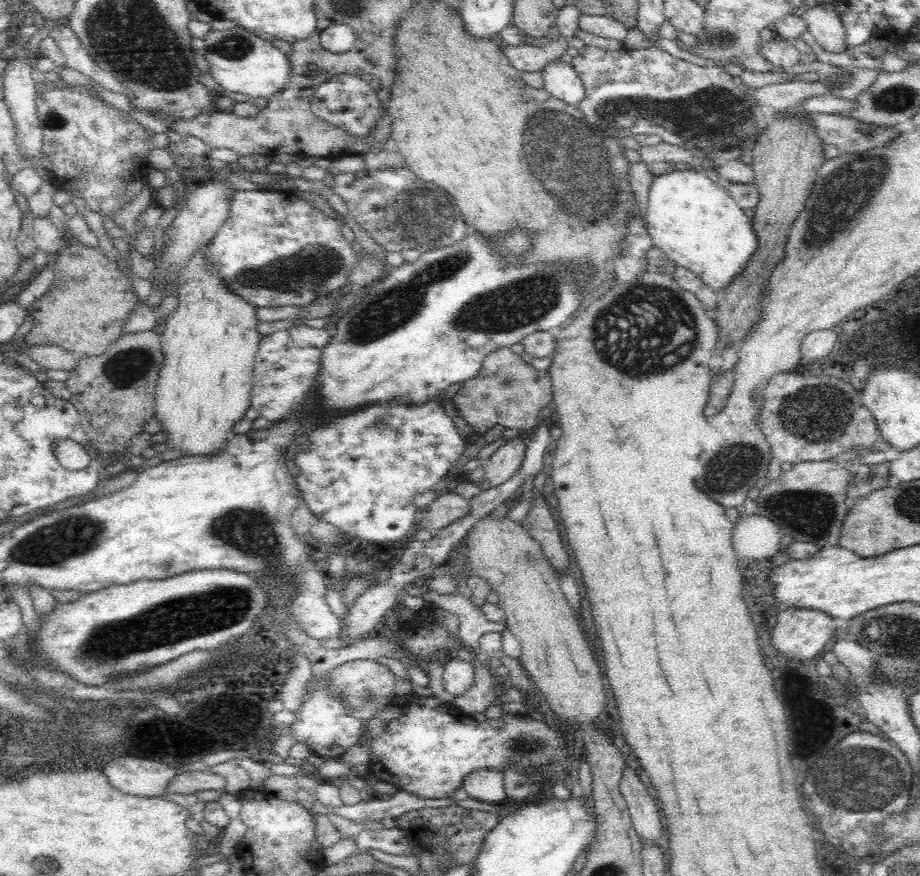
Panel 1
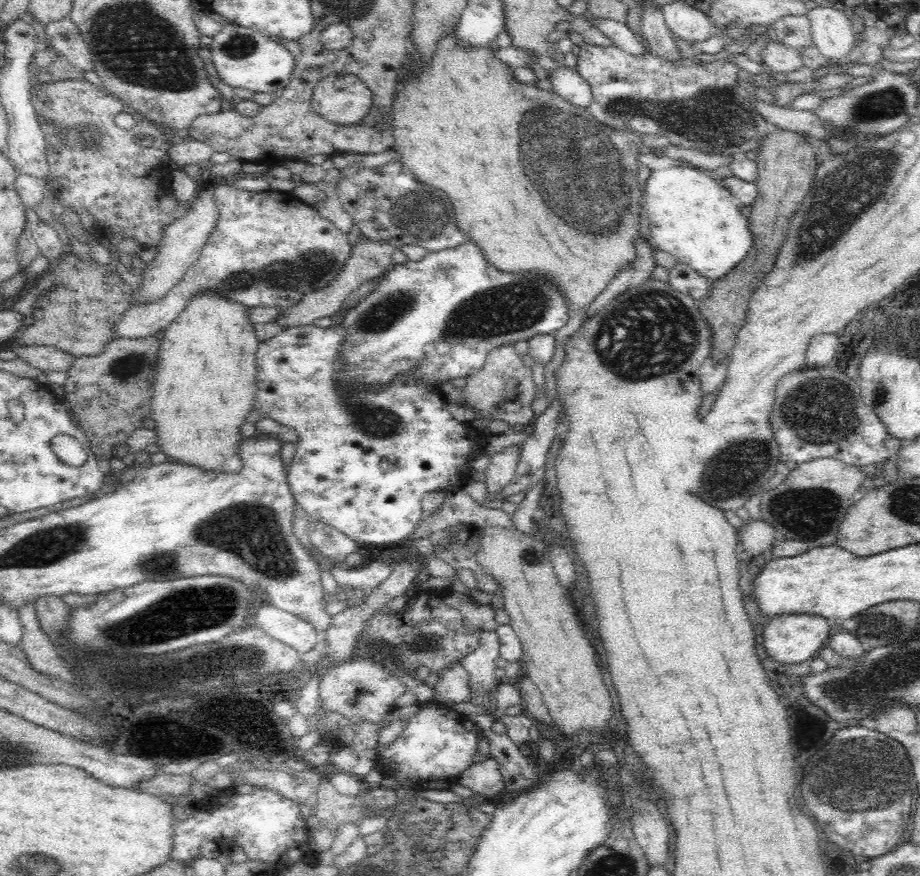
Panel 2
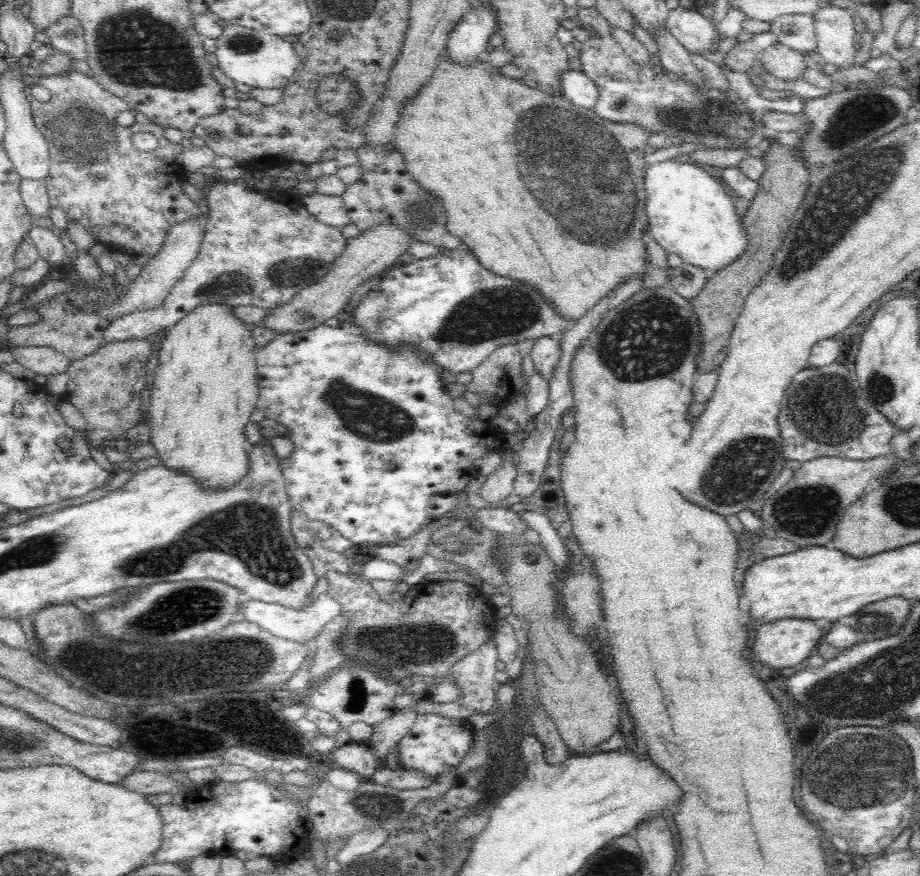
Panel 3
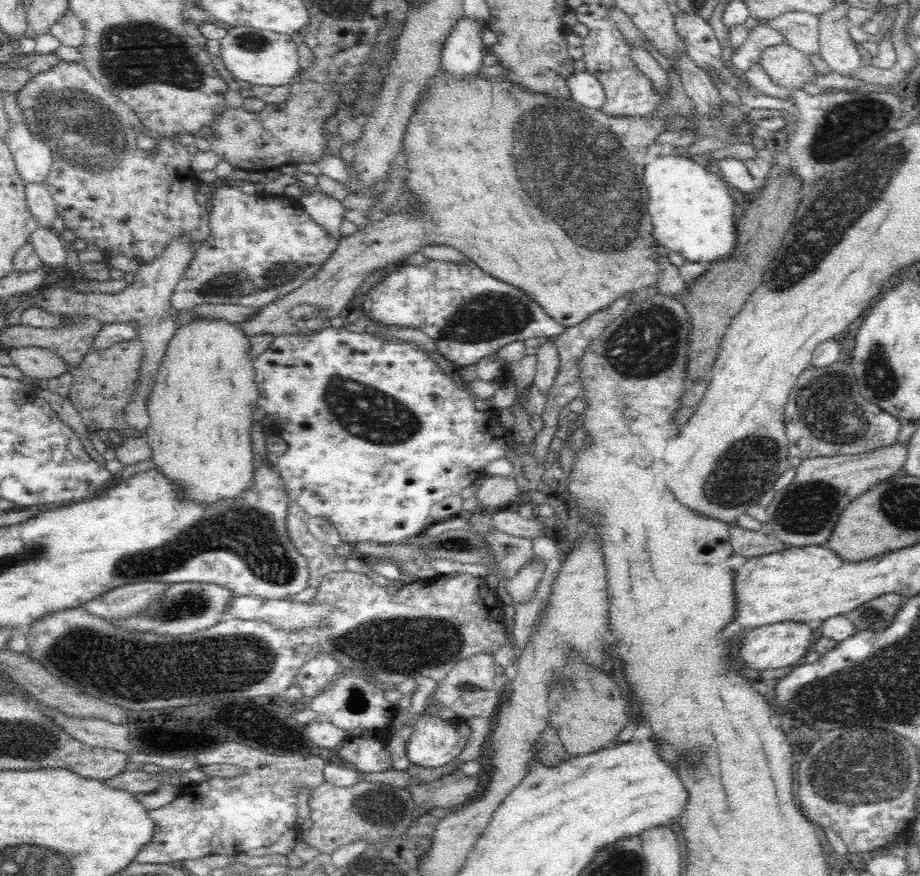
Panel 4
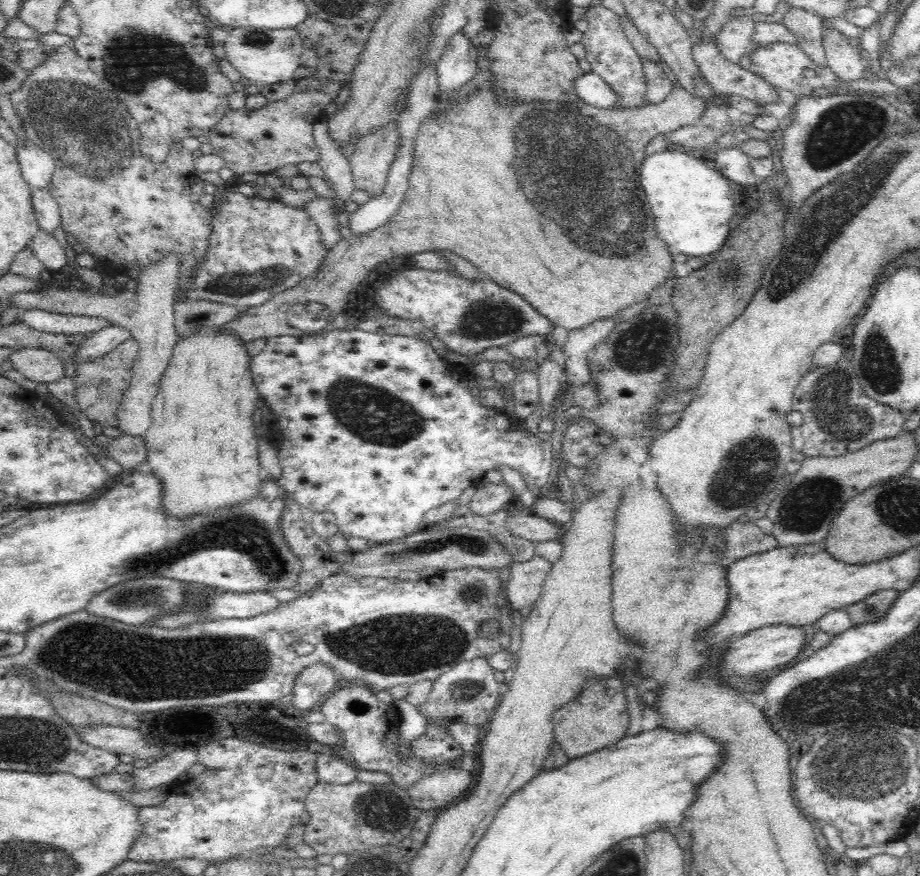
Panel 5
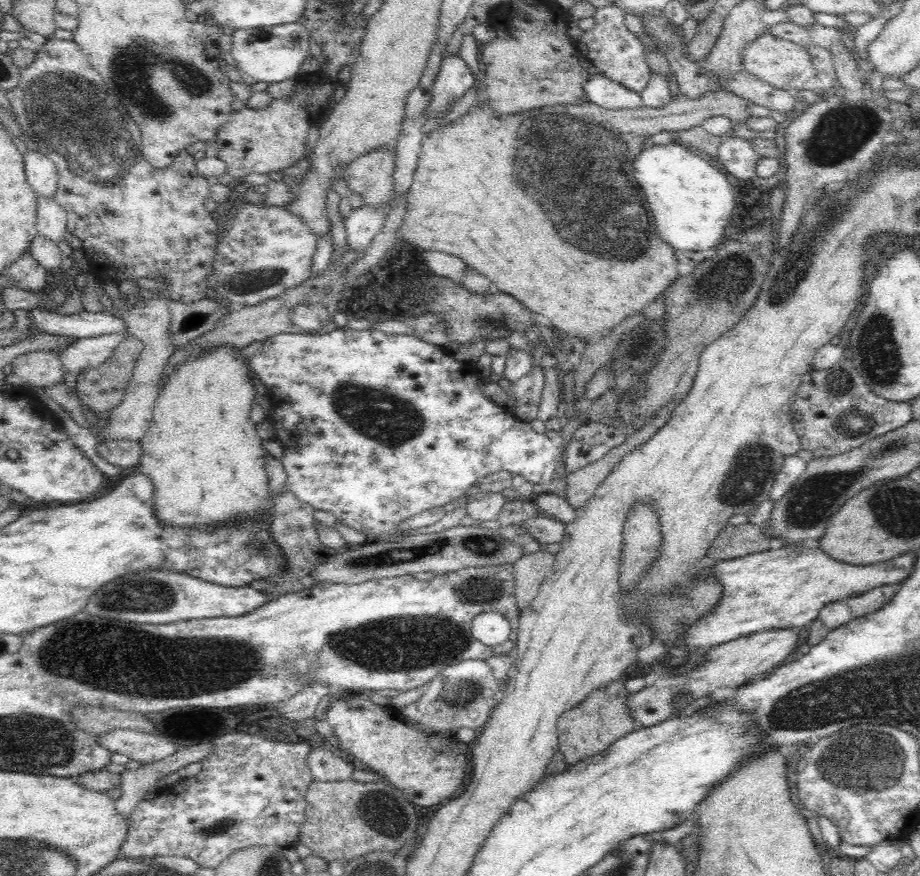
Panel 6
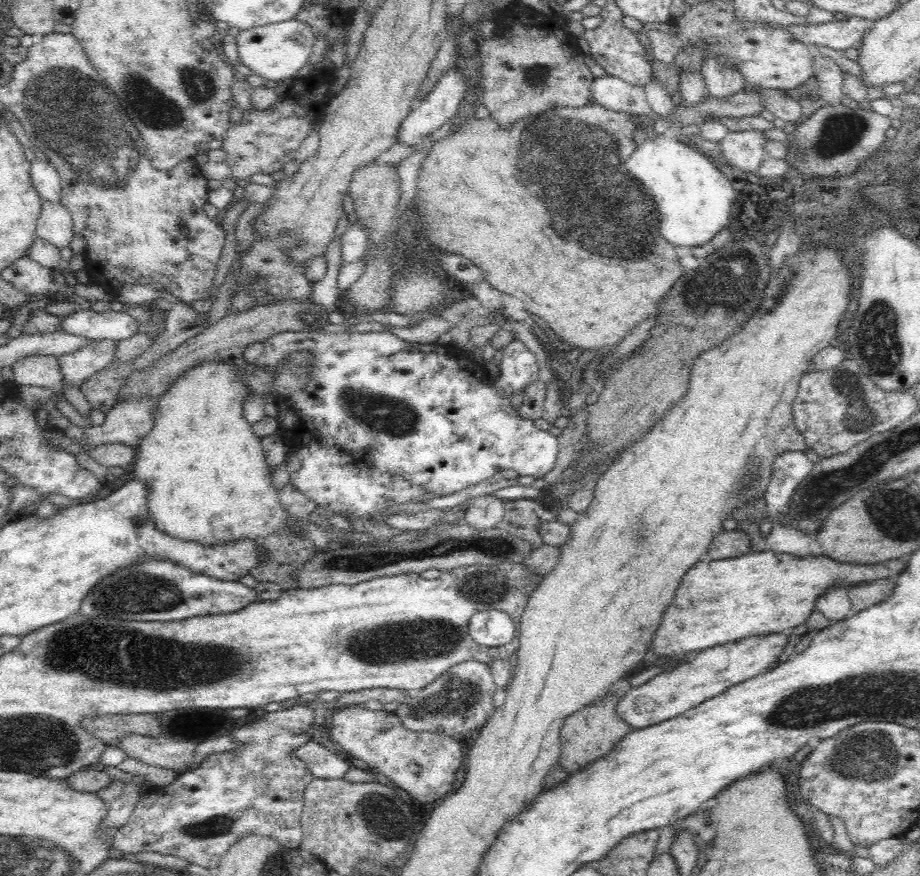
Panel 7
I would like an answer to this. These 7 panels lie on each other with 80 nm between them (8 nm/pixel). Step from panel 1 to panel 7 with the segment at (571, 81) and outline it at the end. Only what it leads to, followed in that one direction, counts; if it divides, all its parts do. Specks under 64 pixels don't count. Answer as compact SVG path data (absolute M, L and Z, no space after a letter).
M614 75L595 79L590 91L592 99L600 106L616 112L652 116L653 110L646 101L644 87L628 83Z

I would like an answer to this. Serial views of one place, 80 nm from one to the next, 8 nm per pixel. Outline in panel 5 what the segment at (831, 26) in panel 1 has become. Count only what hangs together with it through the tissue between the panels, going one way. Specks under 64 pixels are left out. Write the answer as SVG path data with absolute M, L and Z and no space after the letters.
M824 26L824 51L828 68L844 83L854 83L862 78L864 64L860 56L860 46L850 46L845 36Z

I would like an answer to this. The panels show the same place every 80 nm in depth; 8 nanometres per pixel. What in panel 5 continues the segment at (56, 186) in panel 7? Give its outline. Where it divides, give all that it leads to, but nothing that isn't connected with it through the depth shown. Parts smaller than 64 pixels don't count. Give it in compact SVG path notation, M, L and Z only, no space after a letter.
M22 141L14 147L23 177L31 190L49 190L49 184L56 170L55 161L51 155L30 141L25 143Z

